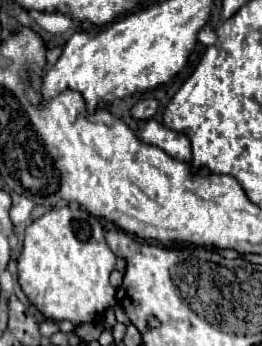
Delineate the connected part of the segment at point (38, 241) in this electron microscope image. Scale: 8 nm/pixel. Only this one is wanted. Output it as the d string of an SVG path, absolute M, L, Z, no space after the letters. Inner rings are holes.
M59 207L35 219L25 231L17 269L23 293L45 319L67 319L75 325L95 323L105 309L117 303L115 289L109 283L115 255L105 241L103 225L85 209Z

